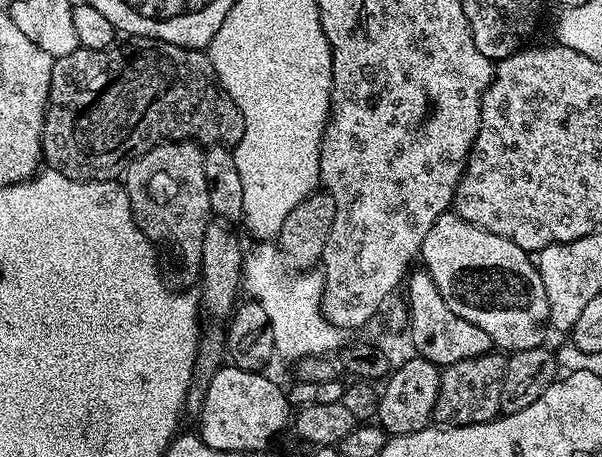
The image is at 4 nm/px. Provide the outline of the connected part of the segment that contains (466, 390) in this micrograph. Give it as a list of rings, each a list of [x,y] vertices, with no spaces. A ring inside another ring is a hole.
[[[496,350],[478,358],[466,358],[466,362],[447,365],[440,374],[440,389],[432,415],[433,421],[446,428],[461,428],[496,419],[501,415],[502,382],[507,365],[507,359]]]

